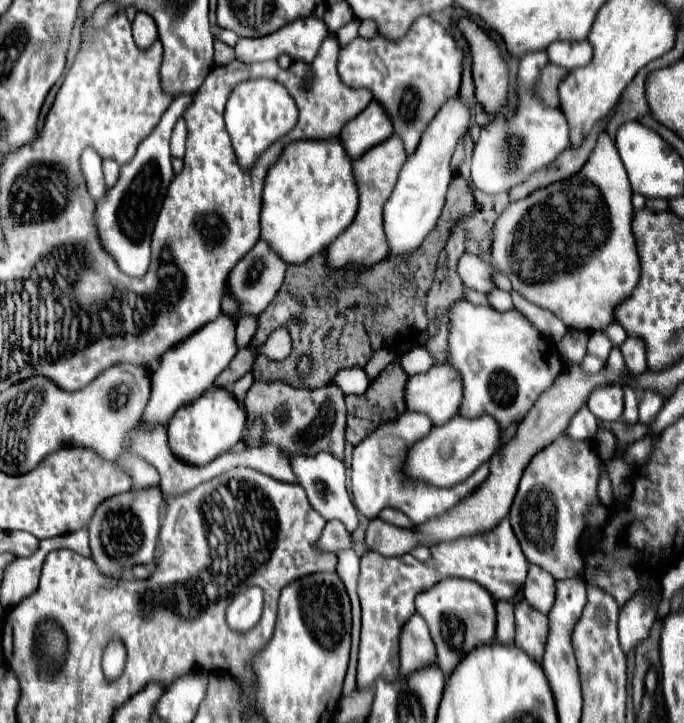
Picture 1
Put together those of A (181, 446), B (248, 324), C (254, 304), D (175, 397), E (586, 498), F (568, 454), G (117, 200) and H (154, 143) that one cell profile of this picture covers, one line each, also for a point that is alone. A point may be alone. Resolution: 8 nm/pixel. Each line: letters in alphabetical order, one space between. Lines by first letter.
A
B
C
D
E F
G H

